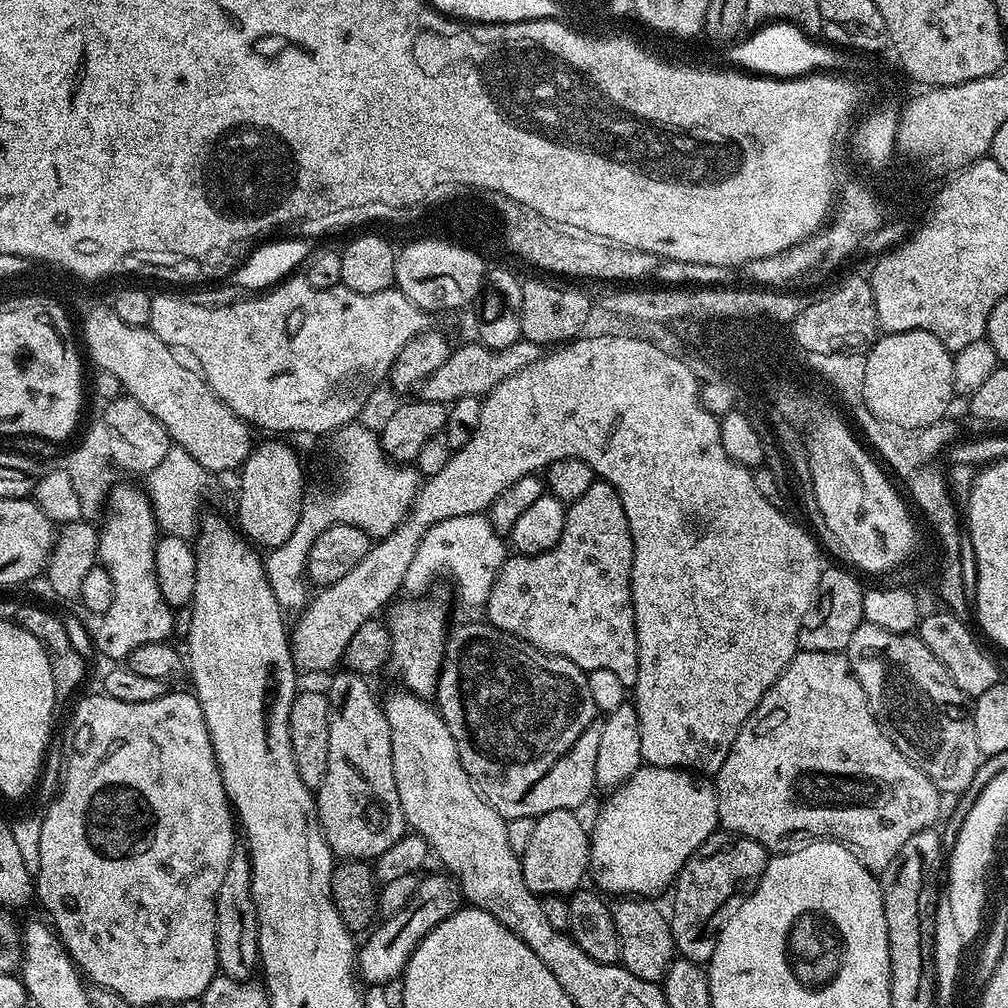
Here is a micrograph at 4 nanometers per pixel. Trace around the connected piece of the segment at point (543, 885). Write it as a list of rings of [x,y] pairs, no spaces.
[[[571,808],[566,810],[550,810],[550,814],[542,814],[536,817],[534,832],[530,837],[530,843],[526,845],[526,850],[520,856],[522,866],[522,878],[526,878],[526,886],[541,898],[547,896],[567,897],[577,891],[584,880],[584,875],[590,872],[590,832],[579,820],[577,813]]]

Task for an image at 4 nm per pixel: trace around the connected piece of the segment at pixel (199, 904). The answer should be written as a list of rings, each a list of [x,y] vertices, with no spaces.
[[[172,690],[165,691],[162,698],[154,698],[154,702],[118,702],[118,698],[110,698],[103,694],[88,696],[85,700],[79,700],[75,701],[75,704],[77,703],[76,713],[72,716],[72,749],[68,752],[68,765],[64,768],[64,785],[61,786],[56,801],[45,810],[44,816],[42,815],[40,820],[42,838],[38,842],[38,870],[34,873],[35,899],[37,901],[40,899],[41,906],[48,911],[48,916],[52,919],[48,919],[51,927],[61,943],[64,944],[64,948],[71,956],[73,963],[88,980],[89,978],[93,980],[91,983],[95,987],[110,990],[114,994],[126,998],[126,1002],[130,1002],[134,1006],[140,1006],[140,1004],[163,1006],[166,1002],[200,1000],[206,986],[210,986],[212,979],[218,975],[216,966],[216,899],[218,898],[218,886],[222,886],[222,878],[226,878],[226,866],[230,866],[232,853],[237,851],[238,848],[238,828],[234,823],[232,805],[228,803],[228,795],[224,789],[222,774],[214,754],[214,746],[210,742],[210,734],[206,726],[206,718],[202,714],[202,706],[196,695],[191,691],[172,692]]]

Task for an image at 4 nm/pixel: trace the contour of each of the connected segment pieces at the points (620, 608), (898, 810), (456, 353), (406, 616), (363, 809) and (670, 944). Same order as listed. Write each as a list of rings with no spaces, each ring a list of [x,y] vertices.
[[[597,478],[582,498],[567,505],[562,538],[558,538],[550,550],[537,556],[512,554],[505,559],[488,595],[487,623],[534,645],[541,652],[565,656],[587,673],[611,670],[625,686],[635,685],[638,678],[638,638],[632,605],[633,558],[632,535],[622,498],[618,498],[614,486]]]
[[[797,651],[784,673],[777,678],[774,686],[770,686],[770,690],[766,690],[762,702],[758,702],[748,721],[738,730],[738,738],[734,738],[730,754],[726,754],[726,762],[722,762],[722,766],[714,773],[714,787],[718,802],[719,827],[725,833],[750,838],[772,854],[791,852],[793,848],[807,844],[810,840],[839,840],[841,844],[855,850],[864,865],[877,874],[883,873],[884,869],[890,866],[890,862],[894,862],[898,850],[906,846],[909,838],[914,838],[914,834],[935,825],[942,800],[942,794],[934,786],[934,782],[930,782],[930,778],[926,778],[926,774],[922,774],[918,766],[909,762],[906,754],[902,754],[902,750],[898,750],[898,746],[894,746],[894,742],[890,742],[888,735],[880,729],[876,716],[870,710],[866,694],[848,665],[848,657],[844,652]]]
[[[521,338],[514,342],[514,346],[506,346],[506,350],[494,350],[486,345],[473,342],[453,347],[450,358],[446,358],[446,363],[434,374],[430,374],[424,379],[424,383],[419,385],[418,396],[421,400],[438,402],[439,404],[453,404],[458,398],[470,398],[471,396],[485,397],[489,392],[493,392],[500,383],[510,374],[518,374],[518,370],[526,370],[532,362],[538,362],[542,355],[541,345]]]
[[[405,598],[400,605],[397,603],[391,609],[392,617],[387,617],[386,623],[392,635],[392,656],[390,668],[400,672],[400,680],[407,691],[416,696],[431,697],[436,690],[436,683],[440,677],[440,667],[444,661],[444,647],[448,641],[450,623],[448,624],[448,608],[440,600],[426,600],[428,598]]]
[[[340,670],[332,678],[332,685],[326,688],[330,709],[330,762],[326,766],[326,778],[322,778],[322,786],[315,793],[316,813],[333,857],[372,862],[386,854],[386,850],[406,834],[402,802],[398,802],[398,786],[394,782],[390,726],[386,722],[383,703],[379,699],[376,701],[371,686],[361,673]]]
[[[620,898],[611,905],[612,917],[614,918],[614,926],[618,934],[618,942],[620,943],[620,964],[626,970],[630,970],[630,974],[634,974],[643,980],[653,982],[663,981],[664,976],[668,972],[674,957],[677,955],[676,943],[672,937],[672,926],[667,915],[660,913],[660,908],[648,898]]]

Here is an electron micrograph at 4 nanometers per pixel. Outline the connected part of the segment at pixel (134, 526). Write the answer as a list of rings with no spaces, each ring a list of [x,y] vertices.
[[[124,484],[121,488],[113,487],[107,493],[106,511],[103,513],[104,528],[99,529],[100,554],[99,563],[110,574],[114,582],[114,602],[110,610],[106,610],[99,617],[100,625],[96,628],[96,648],[105,656],[108,662],[127,661],[128,655],[138,646],[146,646],[146,642],[165,642],[172,632],[172,616],[174,609],[162,598],[162,590],[158,590],[158,578],[154,566],[154,550],[158,539],[158,527],[153,512],[152,504],[143,491],[140,492],[130,485]]]

